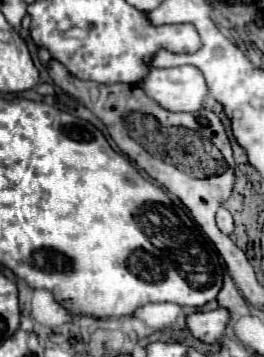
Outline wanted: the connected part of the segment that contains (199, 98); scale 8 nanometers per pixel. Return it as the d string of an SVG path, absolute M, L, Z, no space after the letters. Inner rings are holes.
M178 66L178 68L150 68L148 76L140 82L142 90L156 100L162 108L170 112L196 112L204 106L208 96L208 86L202 72L196 66Z

